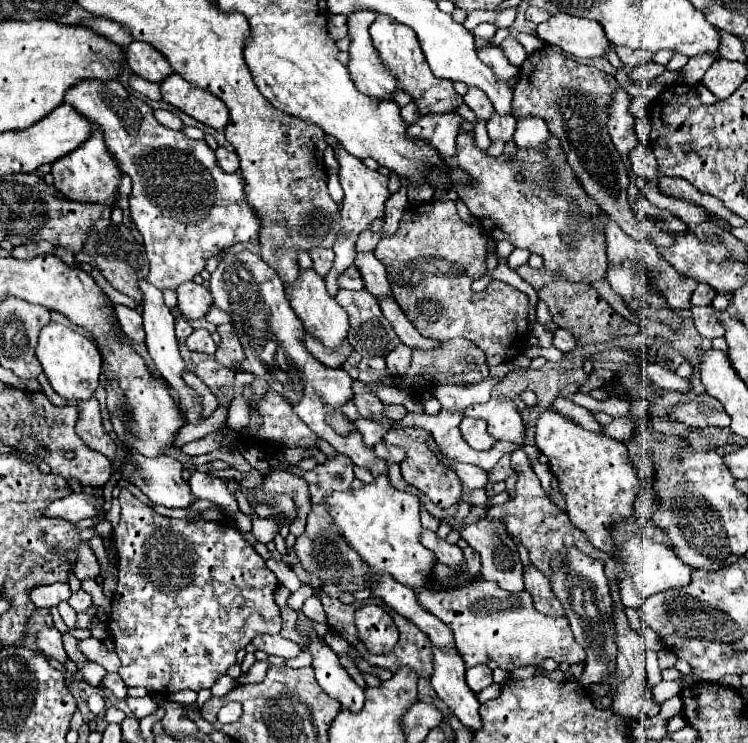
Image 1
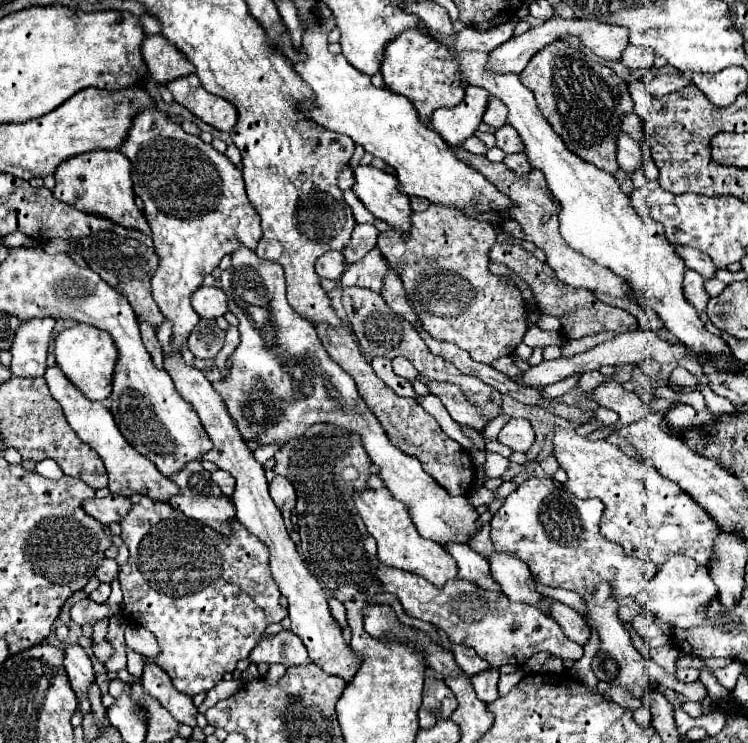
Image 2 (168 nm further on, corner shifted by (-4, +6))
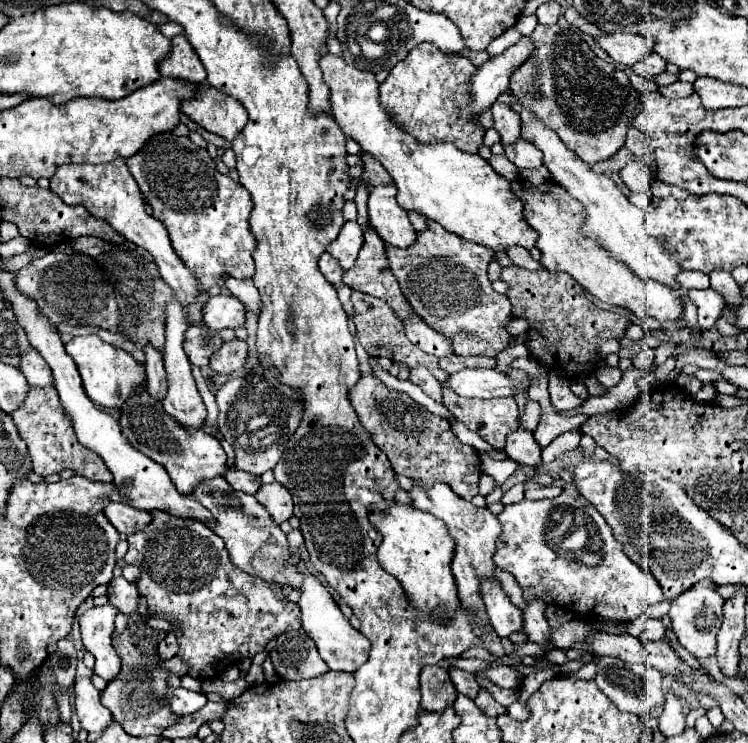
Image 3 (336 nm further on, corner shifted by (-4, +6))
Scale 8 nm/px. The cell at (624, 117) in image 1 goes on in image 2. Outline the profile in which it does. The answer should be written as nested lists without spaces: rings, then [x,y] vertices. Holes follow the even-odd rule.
[[[620,131],[618,135],[618,163],[620,163],[620,169],[624,169],[626,173],[634,173],[642,163],[638,141],[634,141],[624,131]]]

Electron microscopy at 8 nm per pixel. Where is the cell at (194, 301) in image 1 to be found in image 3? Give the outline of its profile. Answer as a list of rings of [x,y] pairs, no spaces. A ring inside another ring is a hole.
[[[216,295],[210,297],[204,305],[204,323],[210,329],[236,329],[246,323],[244,305],[232,295]]]

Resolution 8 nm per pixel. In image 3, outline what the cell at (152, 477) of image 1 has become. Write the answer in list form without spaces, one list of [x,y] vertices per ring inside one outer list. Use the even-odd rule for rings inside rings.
[[[214,477],[214,479],[208,479],[196,487],[194,499],[198,499],[214,515],[216,525],[210,529],[224,539],[226,549],[230,553],[230,559],[238,569],[250,573],[252,577],[260,577],[264,581],[278,583],[282,587],[288,585],[296,591],[302,587],[302,579],[310,571],[302,563],[300,551],[290,549],[286,533],[272,521],[266,507],[260,505],[254,495],[238,493],[228,485],[228,481],[224,477]],[[294,555],[298,557],[298,563],[290,565],[288,561]]]

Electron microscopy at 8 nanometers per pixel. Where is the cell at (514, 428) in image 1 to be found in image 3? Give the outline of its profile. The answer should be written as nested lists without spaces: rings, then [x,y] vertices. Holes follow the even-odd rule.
[[[518,429],[514,433],[508,435],[508,443],[506,443],[506,455],[526,467],[538,469],[542,465],[542,449],[540,445],[534,441],[534,435],[526,429]]]

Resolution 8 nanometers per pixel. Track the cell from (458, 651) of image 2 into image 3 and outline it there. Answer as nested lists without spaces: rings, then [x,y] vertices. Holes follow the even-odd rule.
[[[492,663],[488,669],[482,671],[492,683],[500,685],[500,687],[508,687],[508,689],[520,689],[522,687],[522,679],[520,675],[512,669],[512,667],[506,667],[506,665],[496,665]]]

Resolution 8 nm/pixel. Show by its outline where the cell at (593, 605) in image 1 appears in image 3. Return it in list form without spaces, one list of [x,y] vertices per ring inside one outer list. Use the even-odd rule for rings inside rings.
[[[602,657],[598,663],[596,685],[610,697],[610,701],[624,713],[634,715],[648,715],[656,707],[664,705],[664,691],[662,691],[662,675],[660,671],[646,667],[646,665],[628,665],[616,657]]]

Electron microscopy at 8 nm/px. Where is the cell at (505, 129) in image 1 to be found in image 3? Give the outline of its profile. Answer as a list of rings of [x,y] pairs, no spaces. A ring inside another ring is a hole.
[[[520,139],[514,145],[506,145],[506,157],[518,167],[518,169],[536,169],[542,165],[542,155],[540,149],[536,149],[532,143]]]

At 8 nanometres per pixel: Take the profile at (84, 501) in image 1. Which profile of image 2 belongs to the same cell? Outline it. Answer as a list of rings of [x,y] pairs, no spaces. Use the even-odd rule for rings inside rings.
[[[108,495],[104,499],[98,499],[98,497],[92,497],[92,499],[86,499],[86,503],[82,503],[84,511],[98,519],[100,523],[114,523],[114,521],[120,521],[126,511],[130,509],[130,501],[128,497],[122,497],[122,495]]]

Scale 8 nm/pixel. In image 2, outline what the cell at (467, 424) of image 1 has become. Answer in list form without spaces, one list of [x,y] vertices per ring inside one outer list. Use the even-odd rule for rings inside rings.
[[[420,377],[422,383],[426,383],[426,387],[430,389],[430,393],[438,395],[440,401],[444,403],[446,411],[450,413],[450,417],[460,423],[460,425],[468,425],[474,431],[482,433],[488,419],[484,419],[484,415],[480,415],[480,409],[474,403],[468,403],[468,399],[464,397],[464,391],[460,391],[460,387],[456,387],[454,383],[440,383],[440,381],[432,381],[428,377]]]

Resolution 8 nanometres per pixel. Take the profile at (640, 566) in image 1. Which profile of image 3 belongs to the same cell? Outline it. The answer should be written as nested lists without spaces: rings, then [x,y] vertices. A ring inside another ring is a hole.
[[[710,581],[696,583],[696,587],[688,589],[686,593],[682,593],[680,597],[670,601],[670,619],[672,619],[674,633],[678,635],[680,643],[696,659],[704,659],[704,657],[716,655],[716,635],[718,635],[720,623],[724,619],[722,605],[724,605],[724,599],[716,593],[714,583],[710,583]]]

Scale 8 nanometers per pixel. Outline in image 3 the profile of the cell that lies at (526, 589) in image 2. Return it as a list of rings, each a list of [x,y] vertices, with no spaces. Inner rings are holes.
[[[534,599],[530,603],[526,603],[526,611],[524,611],[524,633],[528,635],[528,641],[542,645],[544,649],[550,649],[552,641],[550,641],[550,625],[544,617],[544,609],[546,603],[542,603],[540,599]]]

